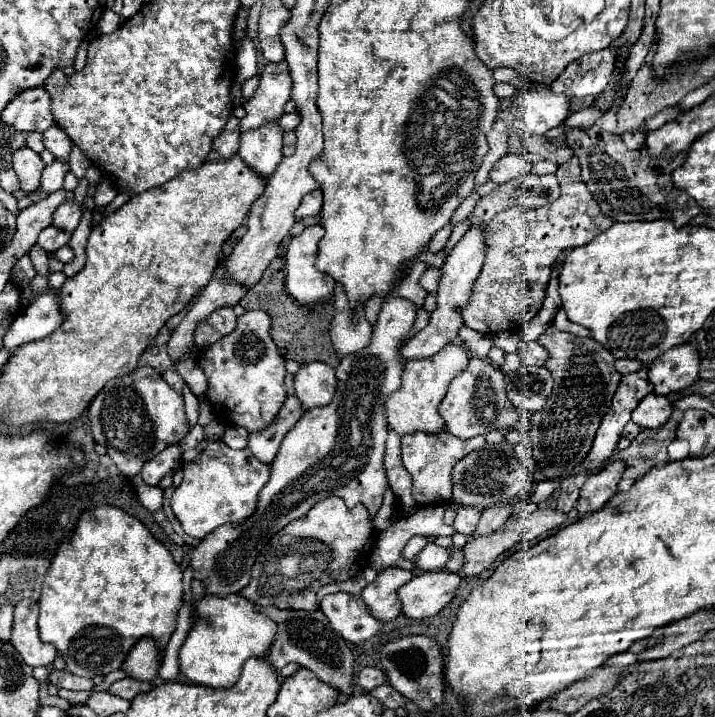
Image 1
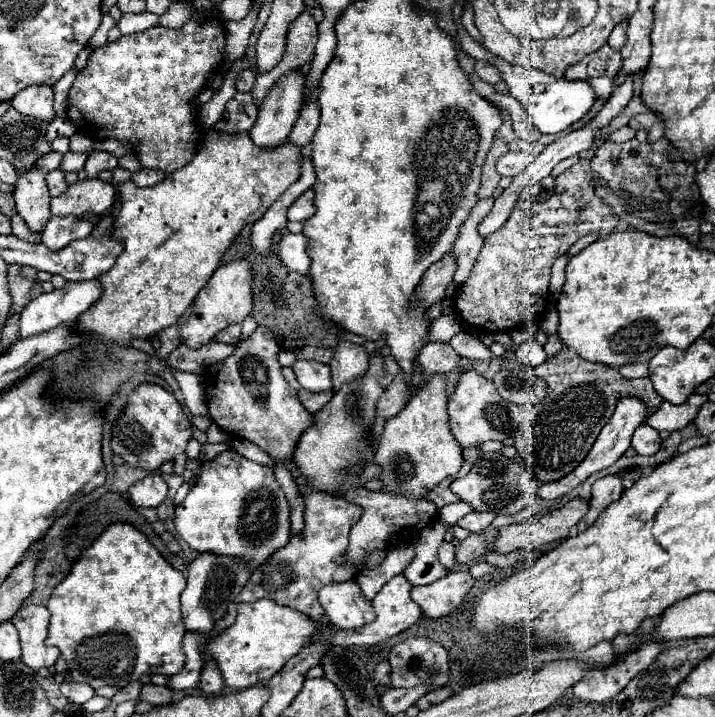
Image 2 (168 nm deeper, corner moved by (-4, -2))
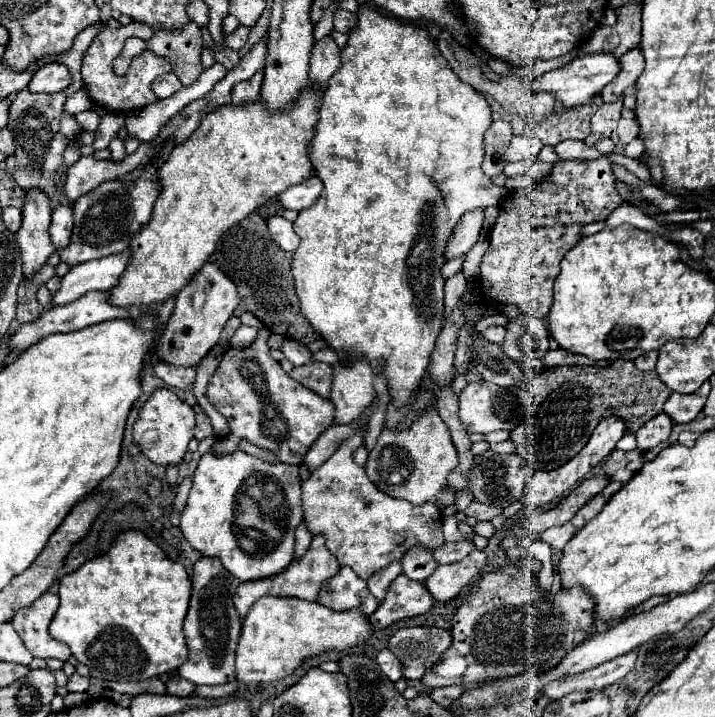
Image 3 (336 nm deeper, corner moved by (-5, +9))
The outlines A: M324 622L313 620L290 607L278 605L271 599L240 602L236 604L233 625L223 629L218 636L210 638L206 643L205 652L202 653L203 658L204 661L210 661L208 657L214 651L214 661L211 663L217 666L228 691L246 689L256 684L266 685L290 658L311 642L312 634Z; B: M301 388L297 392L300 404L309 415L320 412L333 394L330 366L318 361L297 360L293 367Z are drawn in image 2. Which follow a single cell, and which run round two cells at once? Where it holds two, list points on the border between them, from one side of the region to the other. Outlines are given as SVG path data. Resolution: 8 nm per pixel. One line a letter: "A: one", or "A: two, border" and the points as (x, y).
A: one
B: two, border (301, 388), (314, 392), (332, 390)

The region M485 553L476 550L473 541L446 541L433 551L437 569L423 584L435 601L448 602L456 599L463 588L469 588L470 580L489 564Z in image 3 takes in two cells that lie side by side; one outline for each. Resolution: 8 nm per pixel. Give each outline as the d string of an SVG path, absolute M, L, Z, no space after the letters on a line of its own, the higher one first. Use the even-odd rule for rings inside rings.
M462 541L460 543L444 542L440 548L433 551L433 558L438 565L449 565L460 562L475 549L473 541Z
M474 549L460 562L437 565L435 572L423 582L435 601L456 599L463 588L469 588L470 580L489 564L487 554Z

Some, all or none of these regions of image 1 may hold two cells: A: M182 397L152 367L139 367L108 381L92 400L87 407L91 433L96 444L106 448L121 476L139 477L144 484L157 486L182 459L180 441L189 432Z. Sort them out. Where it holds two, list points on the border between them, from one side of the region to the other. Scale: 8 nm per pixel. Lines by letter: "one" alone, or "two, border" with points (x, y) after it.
A: two, border (179, 444), (170, 444), (158, 452), (141, 467), (138, 476)

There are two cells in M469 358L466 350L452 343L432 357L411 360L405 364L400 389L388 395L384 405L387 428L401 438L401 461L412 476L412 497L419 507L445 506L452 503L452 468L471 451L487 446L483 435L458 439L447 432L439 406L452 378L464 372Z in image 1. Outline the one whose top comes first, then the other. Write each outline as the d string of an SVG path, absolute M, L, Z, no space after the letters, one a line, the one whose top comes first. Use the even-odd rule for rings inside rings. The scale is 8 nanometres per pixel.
M452 343L445 345L432 357L408 361L403 370L400 389L388 395L384 405L387 428L396 432L400 438L419 432L428 434L447 432L444 418L439 413L439 406L452 378L464 372L468 363L466 350Z
M424 432L414 433L401 437L401 461L412 476L412 497L419 507L445 506L452 503L452 468L463 457L467 457L471 451L487 446L483 435L471 439L458 439L448 432L440 434L428 434Z

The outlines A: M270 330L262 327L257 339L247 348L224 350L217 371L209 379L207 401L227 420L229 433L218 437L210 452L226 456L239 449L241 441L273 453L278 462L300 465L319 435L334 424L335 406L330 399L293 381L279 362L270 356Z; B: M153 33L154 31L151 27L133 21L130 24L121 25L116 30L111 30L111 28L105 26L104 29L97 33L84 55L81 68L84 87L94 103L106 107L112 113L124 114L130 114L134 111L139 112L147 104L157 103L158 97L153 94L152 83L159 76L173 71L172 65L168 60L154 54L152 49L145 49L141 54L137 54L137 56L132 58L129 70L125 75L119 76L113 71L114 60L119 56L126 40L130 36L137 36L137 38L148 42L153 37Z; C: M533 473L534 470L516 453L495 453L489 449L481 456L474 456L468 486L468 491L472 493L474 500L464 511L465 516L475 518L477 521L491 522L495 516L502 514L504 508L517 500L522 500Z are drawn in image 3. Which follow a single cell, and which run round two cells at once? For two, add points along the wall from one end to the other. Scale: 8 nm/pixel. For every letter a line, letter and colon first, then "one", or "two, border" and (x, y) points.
A: one
B: one
C: two, border (474, 499), (476, 498), (483, 503), (497, 505), (502, 509)

